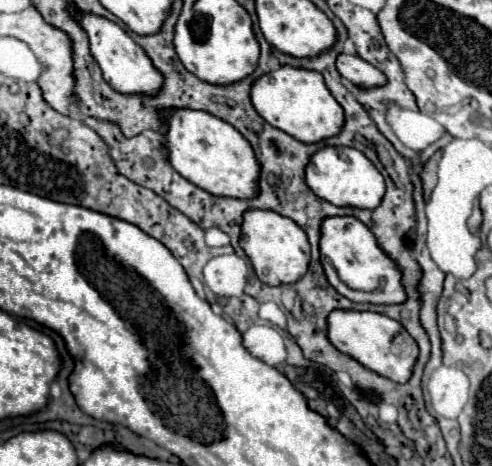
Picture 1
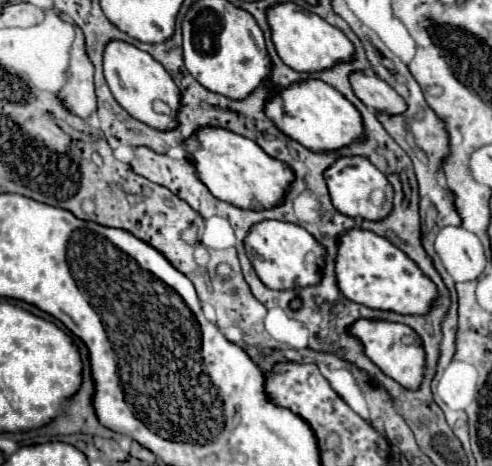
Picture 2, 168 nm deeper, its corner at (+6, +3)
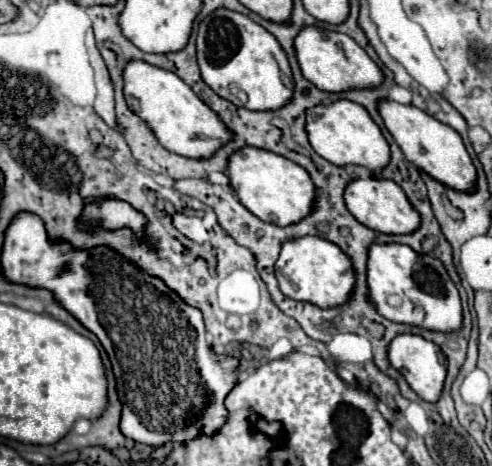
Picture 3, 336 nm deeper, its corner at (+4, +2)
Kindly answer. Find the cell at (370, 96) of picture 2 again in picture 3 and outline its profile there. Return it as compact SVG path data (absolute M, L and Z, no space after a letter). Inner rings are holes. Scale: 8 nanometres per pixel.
M380 100L378 108L380 108L380 114L384 118L388 132L394 136L396 144L400 146L400 150L404 152L404 156L408 158L410 164L414 164L420 172L428 174L430 178L434 178L436 182L440 182L446 188L474 194L476 168L472 164L470 154L464 148L460 134L454 128L438 122L436 118L418 110L416 106L402 106L394 100Z

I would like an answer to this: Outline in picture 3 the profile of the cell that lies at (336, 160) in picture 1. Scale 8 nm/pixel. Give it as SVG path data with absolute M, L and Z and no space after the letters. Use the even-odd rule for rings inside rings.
M358 178L352 184L348 184L348 188L344 192L344 200L346 200L346 206L352 212L352 216L376 232L412 234L412 230L420 228L420 214L416 214L414 206L408 202L404 190L392 180L384 180L384 178L362 180L362 178Z

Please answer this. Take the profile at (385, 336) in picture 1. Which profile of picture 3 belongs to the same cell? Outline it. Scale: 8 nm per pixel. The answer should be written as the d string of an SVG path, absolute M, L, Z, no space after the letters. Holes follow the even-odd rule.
M400 334L390 344L388 360L398 372L404 374L410 388L422 400L438 402L442 388L444 388L444 380L446 380L446 366L444 366L444 352L434 342L428 342L428 340L424 340L422 336L416 336L416 334Z

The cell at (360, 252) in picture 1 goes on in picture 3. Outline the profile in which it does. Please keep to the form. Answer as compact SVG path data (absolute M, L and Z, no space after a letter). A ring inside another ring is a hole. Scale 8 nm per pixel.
M372 244L368 252L368 288L376 310L392 322L432 332L456 332L462 328L462 302L448 270L438 258L424 258L410 246Z

